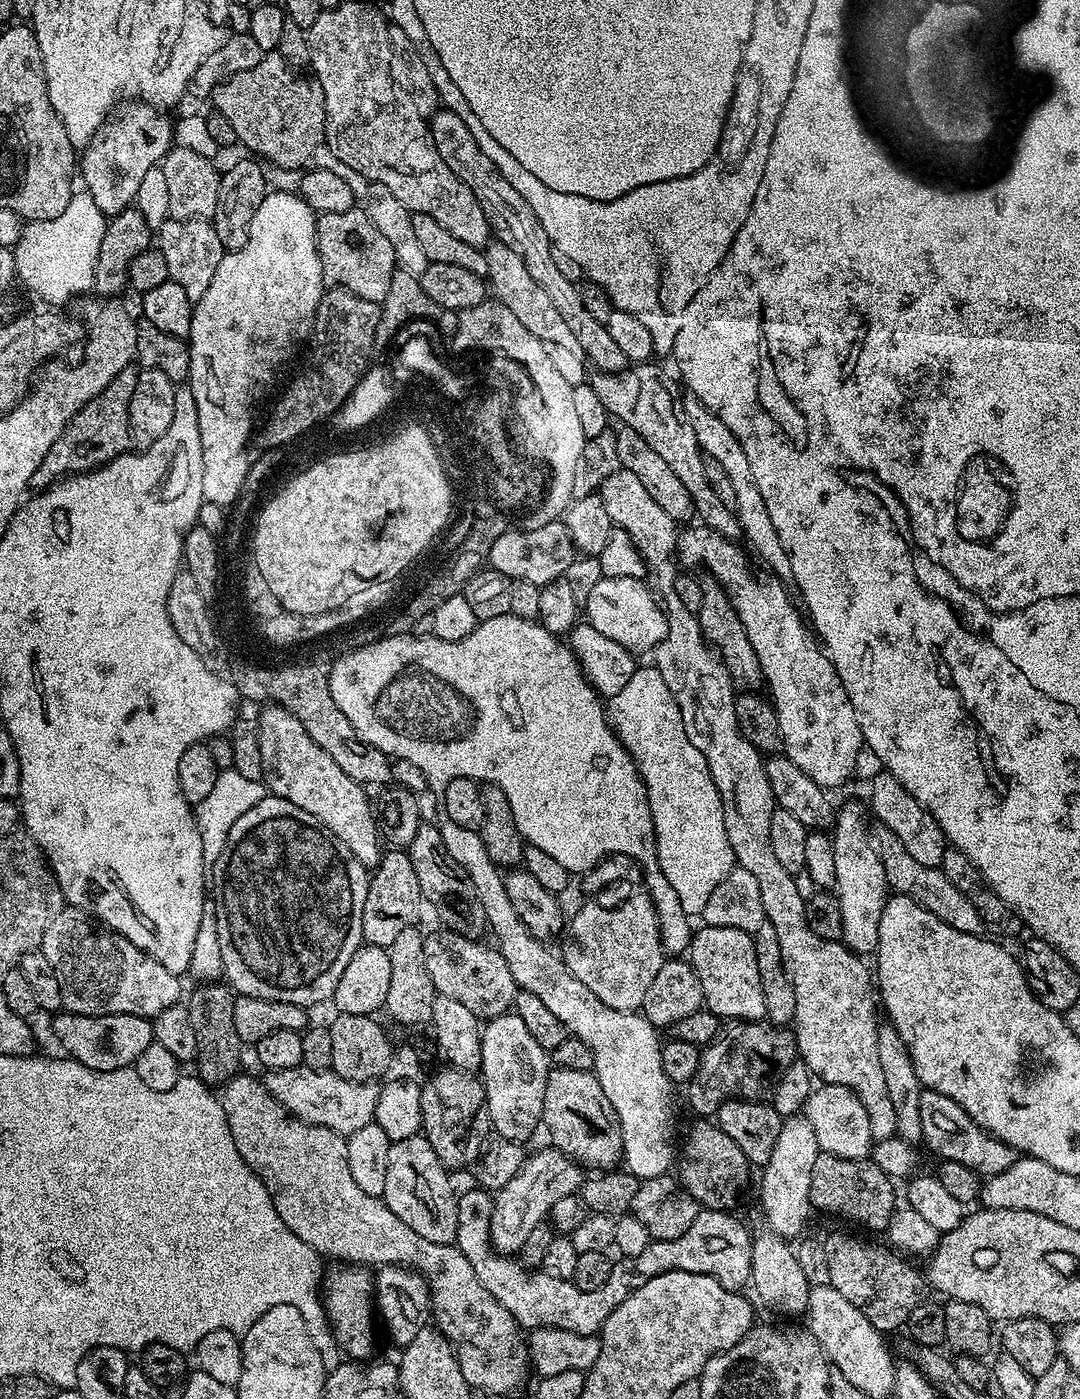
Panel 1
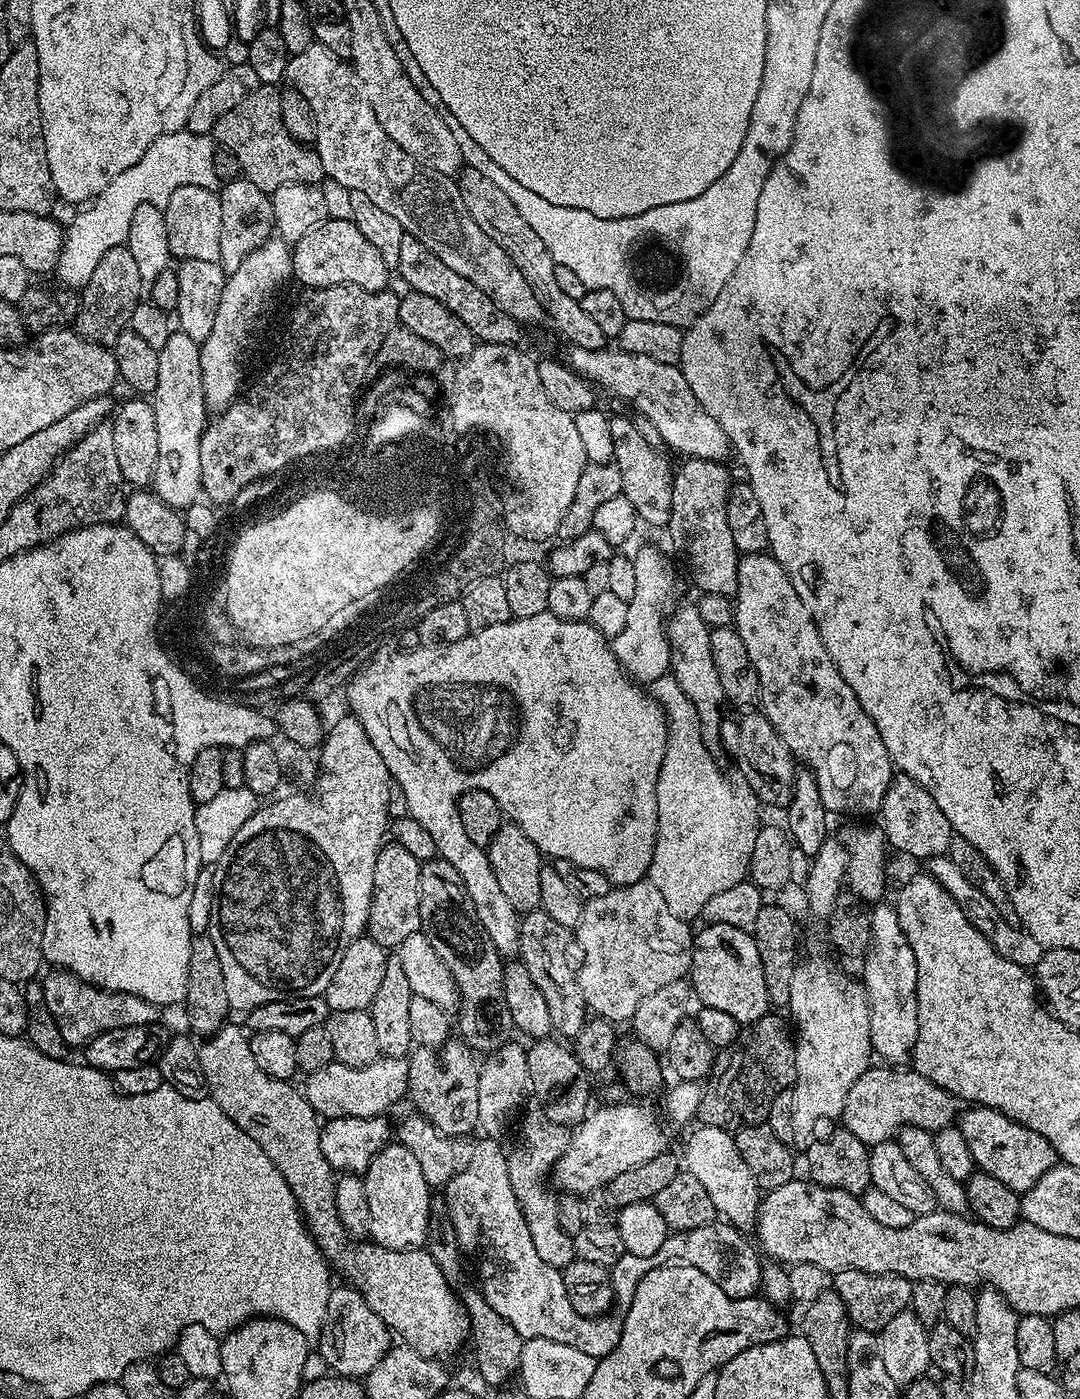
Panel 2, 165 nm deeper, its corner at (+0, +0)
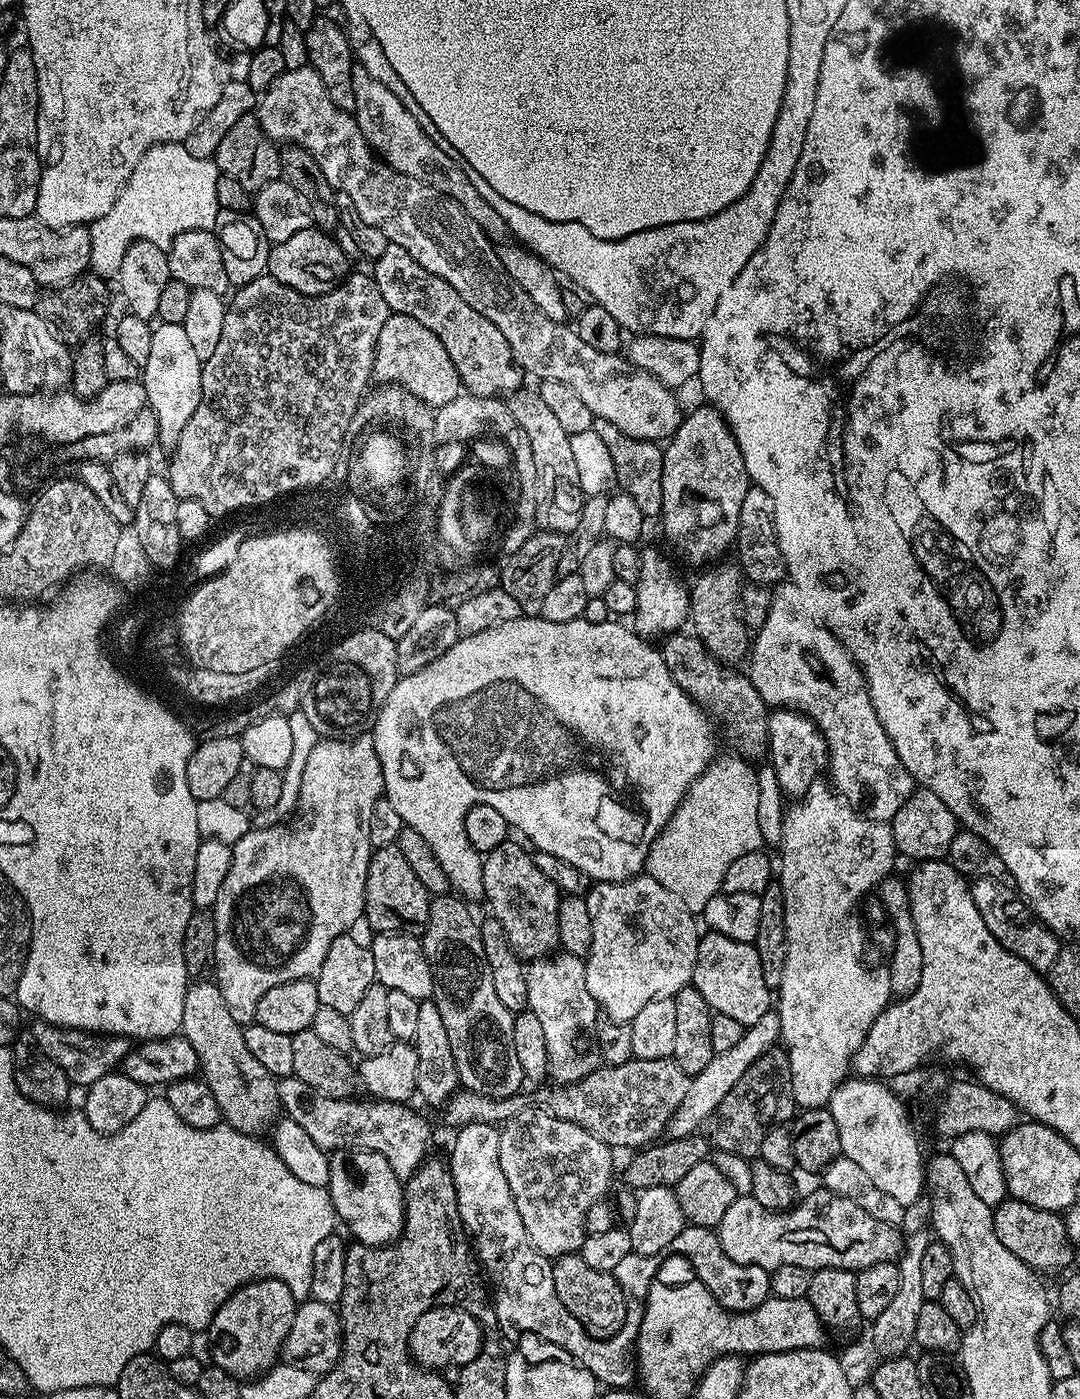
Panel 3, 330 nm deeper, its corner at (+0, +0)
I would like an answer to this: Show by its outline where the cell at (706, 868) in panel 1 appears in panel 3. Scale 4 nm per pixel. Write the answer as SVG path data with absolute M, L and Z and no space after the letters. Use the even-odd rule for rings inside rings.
M723 754L717 755L712 763L708 765L708 769L688 787L684 793L682 802L669 818L667 826L657 834L656 841L653 842L648 851L646 874L650 878L654 878L654 882L666 886L666 890L670 890L670 894L674 894L674 898L678 898L678 902L682 902L682 906L686 906L693 914L703 913L706 902L710 902L710 898L720 891L722 878L726 878L726 869L729 868L730 862L734 862L734 858L742 858L742 854L759 852L762 848L762 844L760 844L760 839L764 836L763 830L760 829L760 801L762 801L762 795L758 790L757 769L753 767L749 761L741 758L739 755L731 755L732 756L723 756Z

